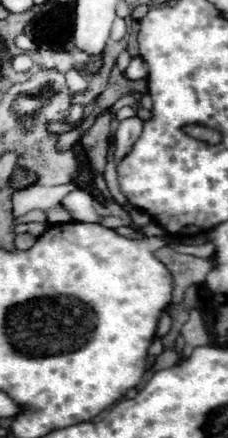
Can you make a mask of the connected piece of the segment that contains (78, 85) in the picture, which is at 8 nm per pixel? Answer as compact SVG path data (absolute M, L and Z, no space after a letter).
M75 70L67 72L67 74L65 74L65 78L67 78L67 86L69 86L69 90L71 90L71 92L83 92L83 90L87 90L87 78L77 76L77 72L75 72Z

